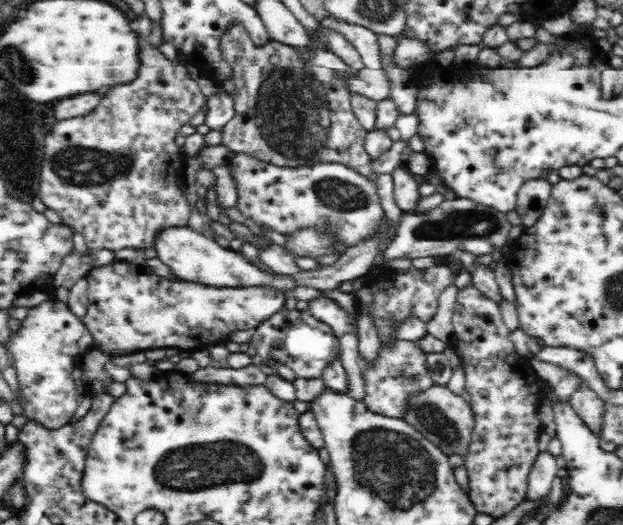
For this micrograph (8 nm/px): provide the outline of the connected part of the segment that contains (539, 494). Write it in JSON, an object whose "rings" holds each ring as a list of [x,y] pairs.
{"rings":[[[541,451],[528,477],[528,488],[524,499],[539,501],[549,495],[553,479],[557,477],[557,459],[549,451]]]}

